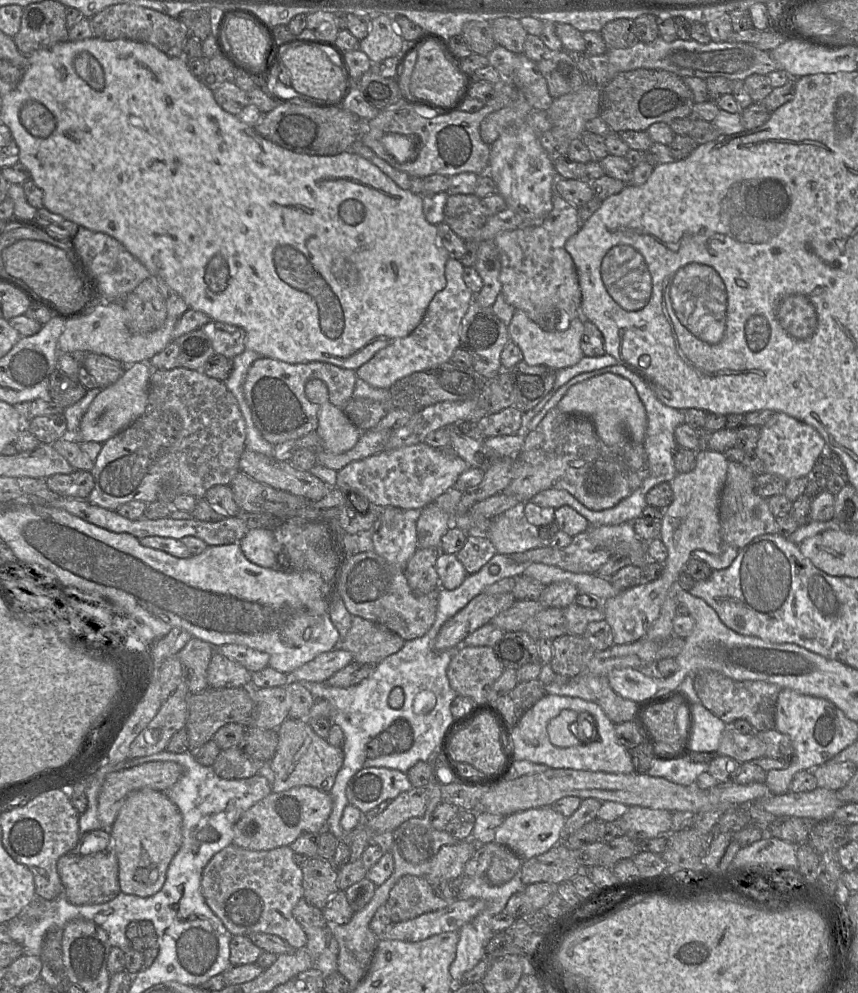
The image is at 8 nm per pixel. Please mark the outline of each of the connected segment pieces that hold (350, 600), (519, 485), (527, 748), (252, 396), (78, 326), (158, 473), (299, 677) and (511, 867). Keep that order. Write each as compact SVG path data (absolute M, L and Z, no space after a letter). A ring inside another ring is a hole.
M373 550L340 557L334 580L337 594L352 616L380 624L405 641L422 637L434 624L440 588L424 595L414 594L404 569L390 564Z
M556 406L547 412L534 430L526 434L524 446L514 458L513 478L502 493L515 497L520 503L519 508L538 492L547 489L564 489L591 510L612 508L631 495L649 475L643 444L627 440L620 445L608 446L598 437L589 418L562 412Z
M546 694L522 716L520 721L513 726L512 739L514 744L515 760L527 760L536 764L547 765L550 768L577 769L594 772L634 773L630 750L619 743L615 724L607 717L603 709L595 702L578 697L558 696ZM563 709L569 709L583 714L583 722L590 719L590 725L584 730L595 727L597 735L594 738L576 746L560 748L555 746L549 738L547 726L551 719L556 717Z
M267 357L252 363L243 383L243 392L254 425L267 442L276 445L297 440L317 429L319 408L305 394L306 384L312 379L323 381L328 390L329 402L344 411L353 396L357 379L355 370L326 362L290 364Z
M122 301L92 303L76 316L67 320L58 340L58 352L94 352L109 356L125 366L148 362L173 340L177 317L167 316L164 324L148 333L133 333L127 326L127 311Z
M176 367L171 370L153 369L150 375L148 401L144 413L126 429L102 443L101 451L94 461L94 467L91 471L94 477L94 487L87 499L92 504L112 511L116 511L121 505L132 500L150 503L157 500L160 484L164 481L165 477L178 478L179 494L192 495L197 499L203 498L209 488L215 485L229 485L233 477L240 472L239 460L245 449L245 439L244 418L236 398L227 389L224 382L205 375L201 370L190 370L183 367Z
M337 646L323 652L290 674L290 680L299 682L326 682L333 674L353 661L352 654Z
M496 842L479 845L486 845L492 856L491 864L485 874L490 884L501 886L520 872L523 860L508 847Z

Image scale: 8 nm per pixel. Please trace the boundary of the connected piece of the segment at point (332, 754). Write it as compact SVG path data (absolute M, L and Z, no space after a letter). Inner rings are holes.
M288 717L279 726L277 732L278 748L270 761L275 774L272 792L284 792L298 786L312 786L330 793L336 775L343 764L343 750L329 744L327 739L319 737L306 719Z

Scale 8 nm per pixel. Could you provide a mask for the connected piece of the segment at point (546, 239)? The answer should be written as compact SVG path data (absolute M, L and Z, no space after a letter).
M554 195L552 210L544 219L539 222L524 222L521 227L502 232L493 239L501 254L500 282L505 301L515 309L524 311L539 326L549 324L553 316L555 330L564 331L572 320L582 317L577 271L572 257L565 249L566 241L579 231L581 225L578 208L559 195Z

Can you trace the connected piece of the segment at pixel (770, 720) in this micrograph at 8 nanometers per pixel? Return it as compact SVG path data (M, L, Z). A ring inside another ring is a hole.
M710 670L699 671L694 677L694 690L706 709L727 725L744 719L753 726L755 732L775 729L776 704L781 689L765 681L735 681Z

